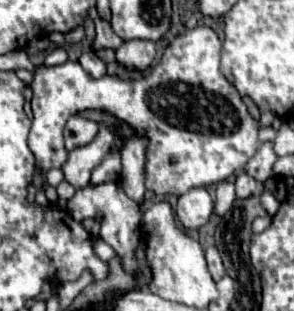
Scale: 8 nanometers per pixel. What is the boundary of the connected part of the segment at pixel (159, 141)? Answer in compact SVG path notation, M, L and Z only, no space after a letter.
M208 26L192 28L176 36L162 60L140 80L120 80L116 76L104 76L100 80L90 80L84 68L78 62L64 62L60 66L36 66L34 80L30 84L32 96L32 128L28 134L28 148L36 158L36 166L42 170L61 168L66 161L68 151L65 148L63 128L66 120L80 110L106 110L120 122L130 124L134 130L144 130L150 138L146 154L146 188L156 194L176 194L182 196L190 188L216 184L234 176L236 170L244 168L248 158L258 150L258 122L248 114L238 90L222 76L220 72L220 48L216 32Z

